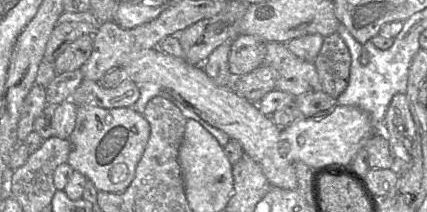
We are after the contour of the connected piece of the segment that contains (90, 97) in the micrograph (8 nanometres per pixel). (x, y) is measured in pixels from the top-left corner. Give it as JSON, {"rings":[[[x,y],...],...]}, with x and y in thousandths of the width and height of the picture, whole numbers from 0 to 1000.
{"rings":[[[293,363],[265,415],[244,415],[225,382],[194,377],[164,472],[180,500],[220,495],[237,509],[307,505],[328,453],[323,401]]]}

